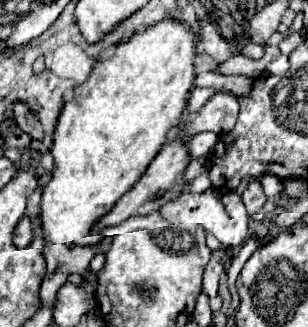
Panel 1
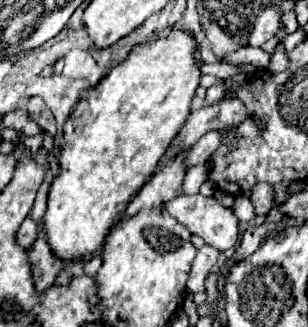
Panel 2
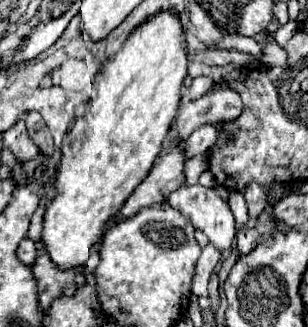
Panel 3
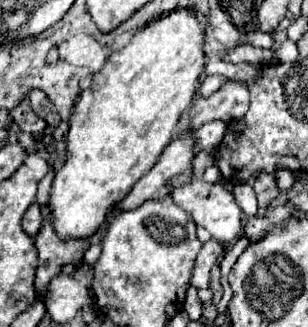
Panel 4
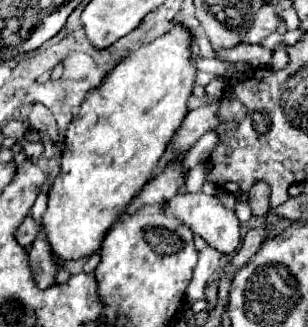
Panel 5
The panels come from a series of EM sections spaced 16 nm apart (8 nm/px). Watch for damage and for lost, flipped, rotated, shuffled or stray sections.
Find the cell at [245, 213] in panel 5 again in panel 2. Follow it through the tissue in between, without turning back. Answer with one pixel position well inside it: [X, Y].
[243, 208]

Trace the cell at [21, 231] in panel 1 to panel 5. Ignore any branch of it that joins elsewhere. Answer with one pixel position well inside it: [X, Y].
[27, 233]

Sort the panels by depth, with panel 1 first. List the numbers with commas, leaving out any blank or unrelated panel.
1, 4, 3, 2, 5

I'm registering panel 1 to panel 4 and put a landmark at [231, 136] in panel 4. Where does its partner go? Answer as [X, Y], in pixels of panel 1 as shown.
[221, 147]

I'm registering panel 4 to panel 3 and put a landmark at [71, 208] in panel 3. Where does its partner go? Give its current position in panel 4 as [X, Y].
[79, 175]

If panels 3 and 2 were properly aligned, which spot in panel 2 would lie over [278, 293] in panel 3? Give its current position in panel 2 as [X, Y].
[284, 292]

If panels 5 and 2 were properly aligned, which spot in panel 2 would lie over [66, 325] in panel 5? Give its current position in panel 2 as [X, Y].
[66, 326]

